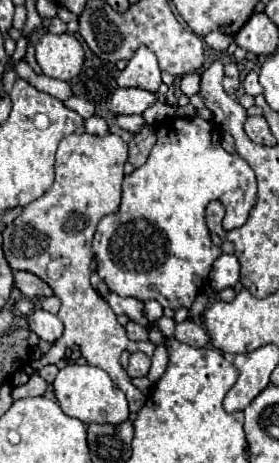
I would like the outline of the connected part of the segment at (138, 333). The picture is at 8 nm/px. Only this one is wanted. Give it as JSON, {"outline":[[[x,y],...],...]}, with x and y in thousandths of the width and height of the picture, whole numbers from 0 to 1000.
{"outline":[[[459,695],[459,700],[444,704],[444,713],[452,713],[452,721],[459,721],[466,734],[530,734],[530,713],[509,708],[509,704],[487,700],[487,695]]]}

